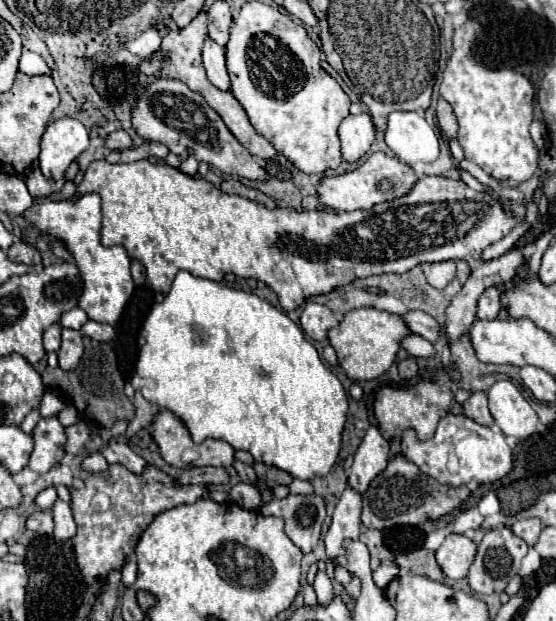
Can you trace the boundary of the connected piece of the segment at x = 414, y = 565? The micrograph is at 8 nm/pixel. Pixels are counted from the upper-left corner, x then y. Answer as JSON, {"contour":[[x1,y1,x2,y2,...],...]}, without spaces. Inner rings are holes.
{"contour":[[417,550,417,552,411,552,411,554,397,556,395,562,401,568,407,568,413,574,427,576,427,578,433,578,433,580,439,580,439,582,445,582,445,576,437,568,437,564,433,560,433,552,429,552,429,550]]}

